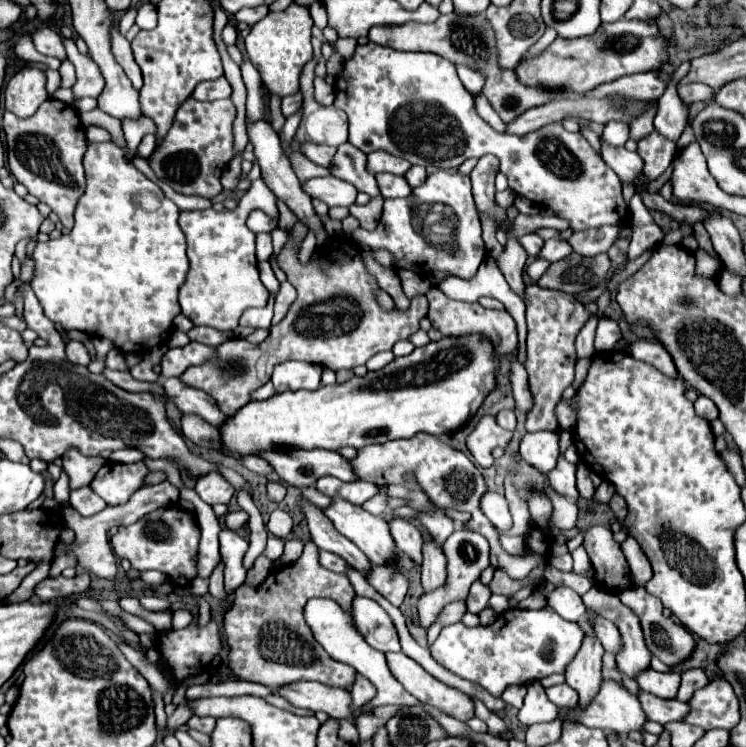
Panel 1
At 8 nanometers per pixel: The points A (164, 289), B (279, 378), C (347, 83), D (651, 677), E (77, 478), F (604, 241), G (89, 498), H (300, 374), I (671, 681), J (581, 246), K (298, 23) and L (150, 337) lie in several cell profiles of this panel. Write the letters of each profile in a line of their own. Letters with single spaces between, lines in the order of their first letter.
A L
B H
C
D I
E
F J
G
K

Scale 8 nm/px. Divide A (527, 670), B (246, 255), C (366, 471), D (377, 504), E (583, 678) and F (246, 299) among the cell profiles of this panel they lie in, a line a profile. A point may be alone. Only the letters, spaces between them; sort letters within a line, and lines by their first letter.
A
B F
C
D
E

